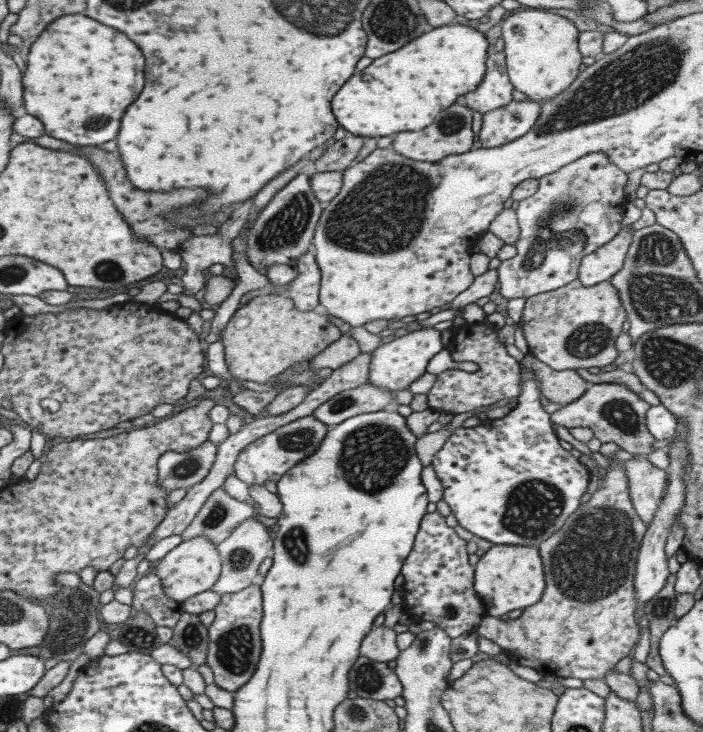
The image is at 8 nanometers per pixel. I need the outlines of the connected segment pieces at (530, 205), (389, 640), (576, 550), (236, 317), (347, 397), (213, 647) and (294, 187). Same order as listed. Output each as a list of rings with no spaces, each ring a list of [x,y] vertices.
[[[604,152],[581,156],[558,171],[539,178],[537,190],[531,197],[518,201],[518,208],[514,210],[520,233],[512,244],[516,248],[515,256],[502,260],[496,268],[499,294],[507,300],[526,299],[540,292],[555,291],[577,279],[581,257],[609,242],[620,229],[621,214],[627,205],[623,194],[625,182],[626,172],[611,164]]]
[[[371,628],[360,642],[358,651],[360,656],[375,662],[395,660],[399,652],[395,631],[392,628]]]
[[[612,442],[601,443],[599,453],[610,461],[605,469],[603,482],[583,505],[566,518],[565,524],[538,548],[543,574],[544,589],[539,600],[522,609],[515,619],[501,621],[487,614],[477,624],[475,632],[500,646],[511,662],[529,666],[543,676],[603,679],[621,658],[632,654],[639,639],[640,626],[635,623],[636,590],[633,586],[634,568],[646,524],[635,514],[630,503],[623,460],[613,457],[619,450]]]
[[[263,292],[234,311],[220,339],[224,361],[232,378],[263,384],[290,366],[310,360],[340,335],[337,326],[328,321],[325,315],[311,310],[297,310],[289,297]]]
[[[366,381],[355,388],[334,394],[313,410],[315,420],[335,426],[343,420],[369,412],[378,412],[395,400],[395,395],[384,388],[377,388]]]
[[[259,581],[239,592],[220,595],[220,601],[213,612],[214,619],[208,627],[208,647],[204,663],[211,669],[215,686],[234,693],[253,676],[260,655],[262,596]]]
[[[304,173],[295,175],[255,217],[247,233],[246,255],[256,271],[264,273],[270,264],[293,267],[296,258],[311,249],[312,234],[323,206],[310,190],[309,179]]]

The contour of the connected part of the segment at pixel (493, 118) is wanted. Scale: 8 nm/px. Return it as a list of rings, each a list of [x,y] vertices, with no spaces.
[[[514,101],[482,115],[478,141],[483,148],[495,148],[523,136],[538,119],[539,102]]]

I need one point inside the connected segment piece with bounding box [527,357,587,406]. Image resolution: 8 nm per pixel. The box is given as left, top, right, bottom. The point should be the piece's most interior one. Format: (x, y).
(562, 387)

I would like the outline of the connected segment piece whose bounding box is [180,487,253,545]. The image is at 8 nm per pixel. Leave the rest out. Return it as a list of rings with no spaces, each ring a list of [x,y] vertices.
[[[221,487],[216,488],[181,532],[181,541],[201,536],[211,545],[220,544],[231,534],[237,523],[251,519],[252,514],[251,505],[233,499]]]

